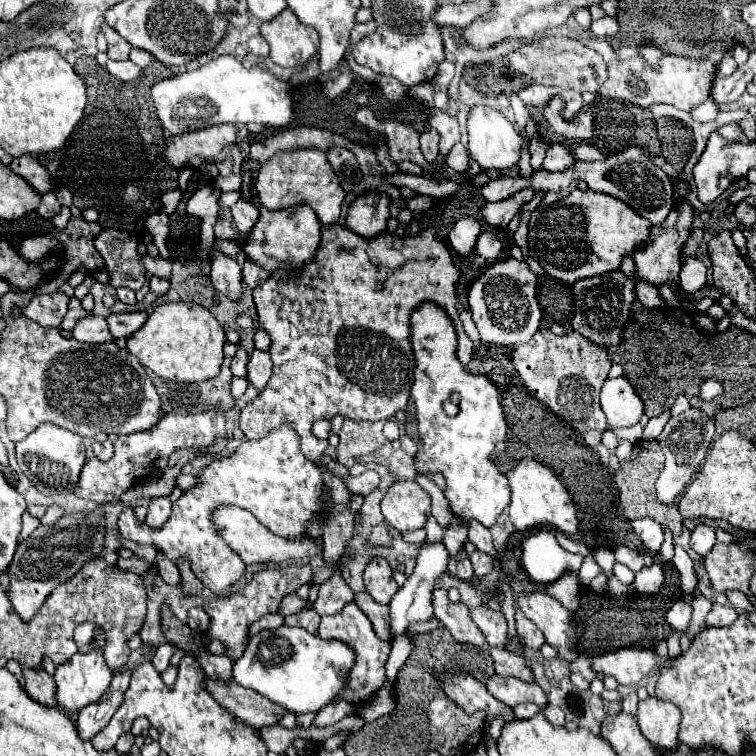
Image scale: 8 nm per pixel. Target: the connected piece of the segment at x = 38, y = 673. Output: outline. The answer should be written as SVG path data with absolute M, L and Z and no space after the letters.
M24 670L24 678L26 692L32 700L44 706L56 706L56 690L52 676L48 676L44 670Z

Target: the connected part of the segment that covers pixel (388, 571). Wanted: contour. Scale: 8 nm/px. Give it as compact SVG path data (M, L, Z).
M378 558L366 566L364 584L366 584L366 592L378 604L388 604L392 600L394 592L398 590L398 584L392 578L392 568L382 558Z

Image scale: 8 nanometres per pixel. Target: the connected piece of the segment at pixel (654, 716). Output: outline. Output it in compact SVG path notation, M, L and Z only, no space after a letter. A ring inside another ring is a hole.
M650 696L638 704L638 724L642 734L658 748L674 748L678 744L680 710L672 702Z

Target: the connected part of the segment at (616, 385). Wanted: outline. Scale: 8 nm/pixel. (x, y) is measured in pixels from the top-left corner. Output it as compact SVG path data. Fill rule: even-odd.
M624 376L614 380L608 378L604 382L600 392L600 404L610 428L634 426L644 414L644 404L640 396Z

